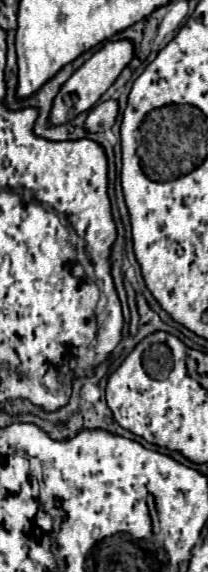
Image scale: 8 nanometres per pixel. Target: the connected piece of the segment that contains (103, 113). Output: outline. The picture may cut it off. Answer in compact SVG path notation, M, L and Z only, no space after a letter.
M107 100L107 102L99 102L95 108L89 110L89 116L87 116L87 130L89 132L105 132L109 130L113 124L115 124L115 118L117 118L117 112L119 112L119 102L117 100Z

